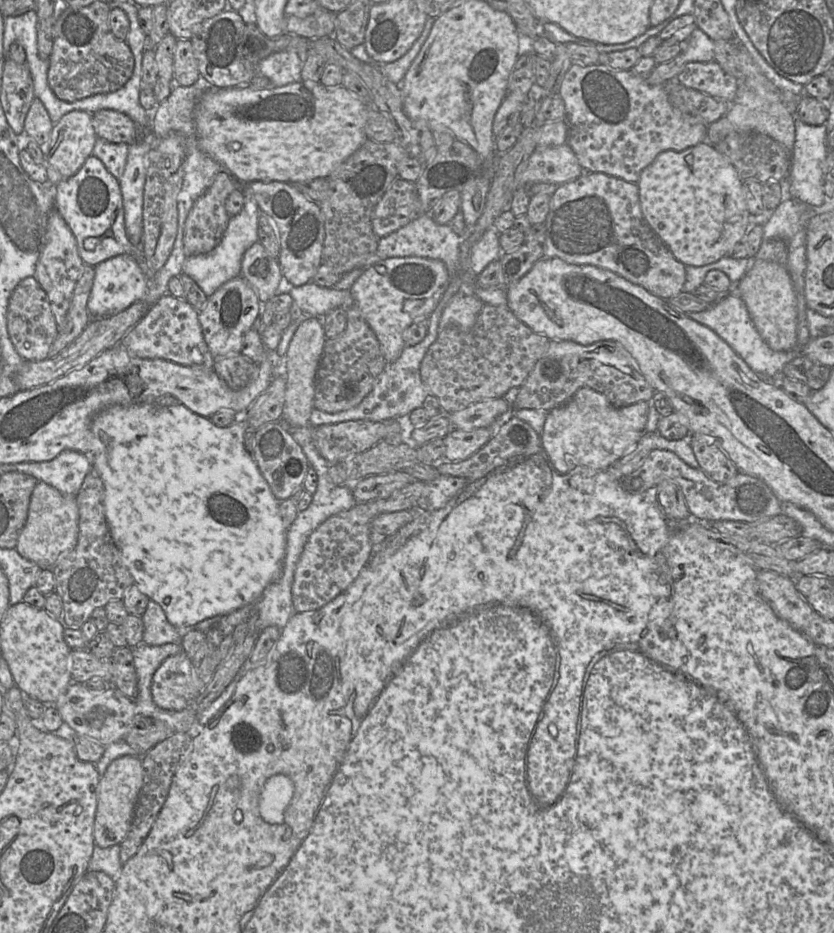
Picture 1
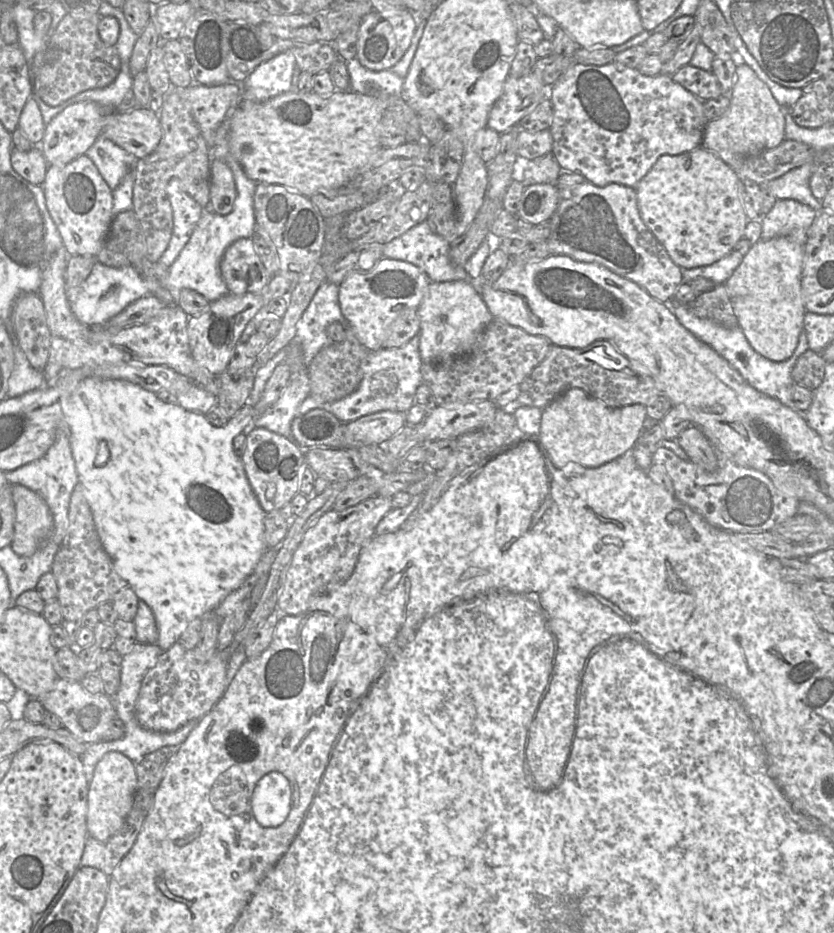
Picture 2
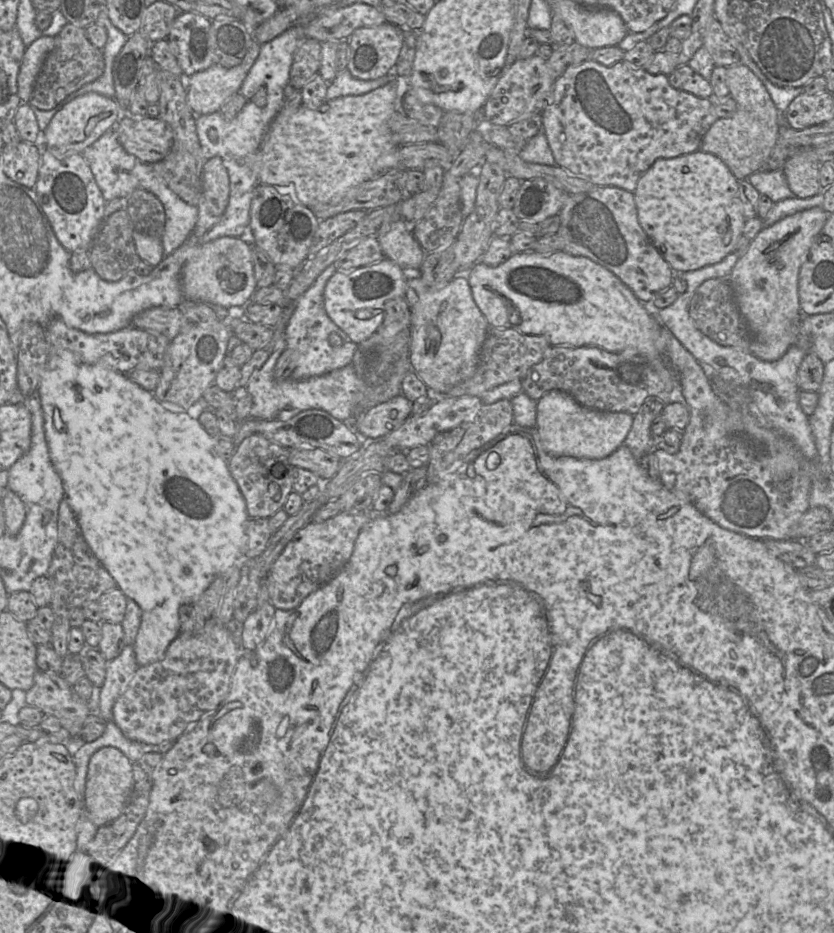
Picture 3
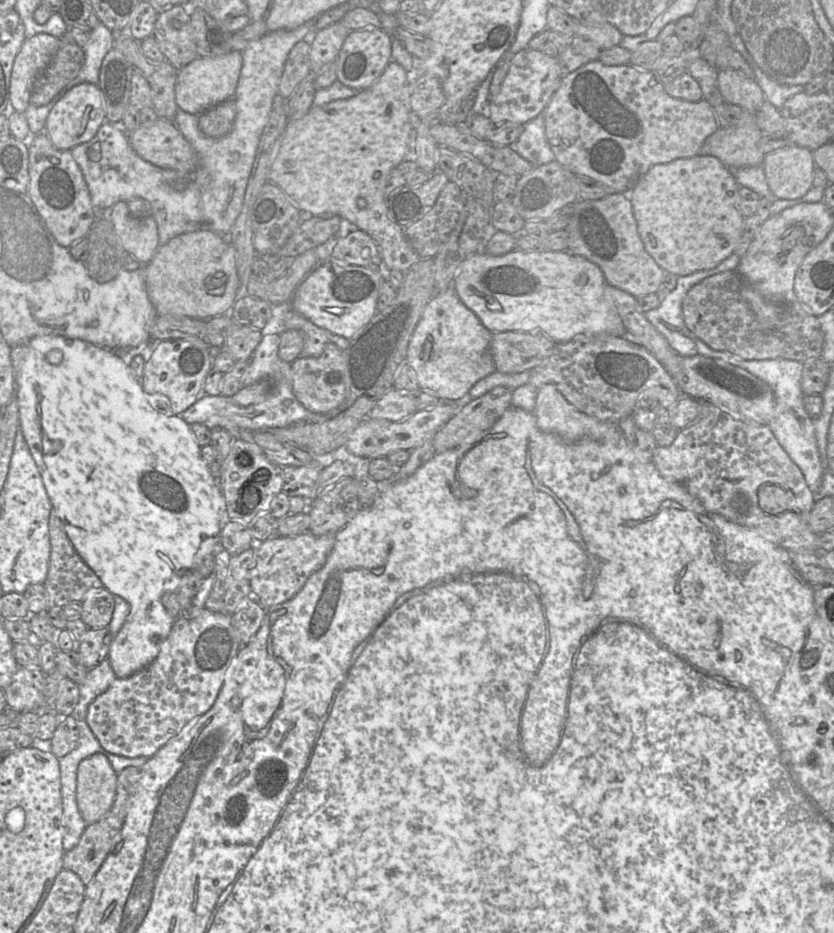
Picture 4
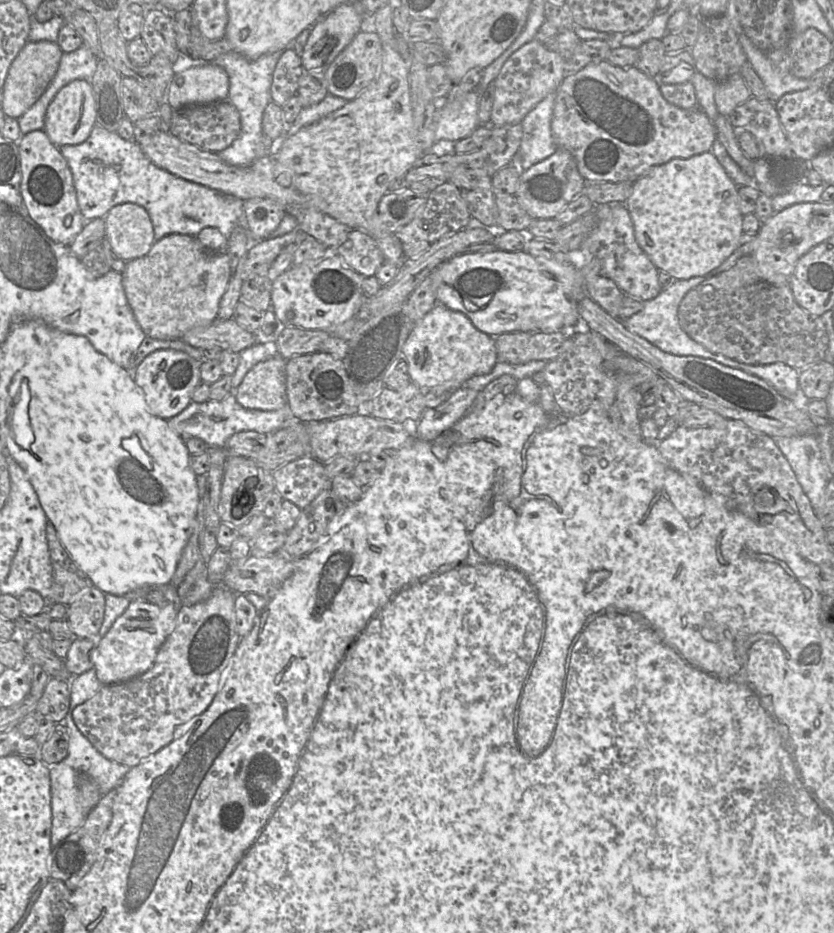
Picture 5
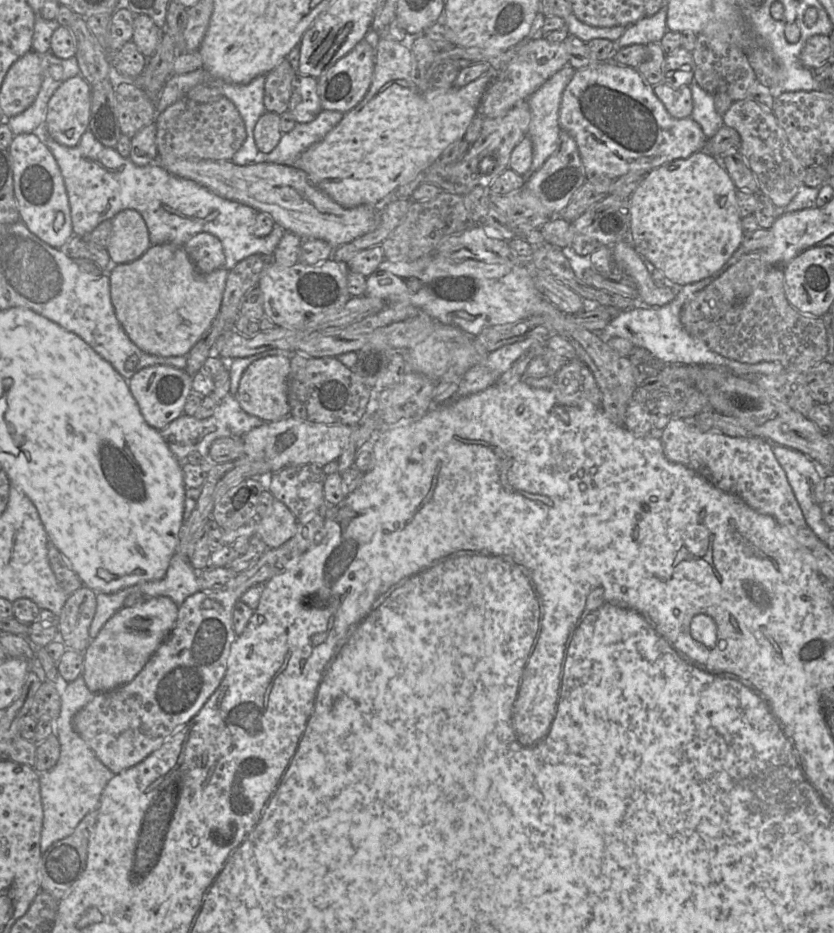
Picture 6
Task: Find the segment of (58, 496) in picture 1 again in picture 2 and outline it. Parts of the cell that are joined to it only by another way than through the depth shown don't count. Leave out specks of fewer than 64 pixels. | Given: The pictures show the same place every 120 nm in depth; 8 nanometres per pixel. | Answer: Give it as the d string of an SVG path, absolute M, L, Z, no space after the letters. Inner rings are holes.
M12 485L15 505L13 550L20 556L33 555L48 538L53 528L53 516L45 500L22 485Z

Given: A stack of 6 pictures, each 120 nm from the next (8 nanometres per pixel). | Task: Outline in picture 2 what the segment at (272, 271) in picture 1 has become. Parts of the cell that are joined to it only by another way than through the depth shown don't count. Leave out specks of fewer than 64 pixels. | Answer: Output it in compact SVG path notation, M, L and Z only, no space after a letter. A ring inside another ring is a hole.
M251 238L233 242L224 252L219 269L229 293L234 295L262 294L271 279Z

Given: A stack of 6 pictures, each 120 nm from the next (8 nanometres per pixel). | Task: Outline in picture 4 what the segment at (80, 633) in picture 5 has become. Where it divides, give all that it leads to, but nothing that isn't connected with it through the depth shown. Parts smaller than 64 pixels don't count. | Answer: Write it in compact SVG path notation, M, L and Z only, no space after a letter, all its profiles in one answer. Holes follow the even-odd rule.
M105 587L99 588L88 593L81 601L81 606L80 620L89 629L107 628L115 607L114 595Z

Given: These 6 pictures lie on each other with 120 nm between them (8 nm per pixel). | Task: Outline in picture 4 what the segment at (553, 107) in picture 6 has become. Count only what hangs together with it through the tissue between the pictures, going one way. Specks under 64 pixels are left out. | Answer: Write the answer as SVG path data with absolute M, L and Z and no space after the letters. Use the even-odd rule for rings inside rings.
M543 112L524 125L519 139L509 147L535 168L555 160L555 155L545 136Z

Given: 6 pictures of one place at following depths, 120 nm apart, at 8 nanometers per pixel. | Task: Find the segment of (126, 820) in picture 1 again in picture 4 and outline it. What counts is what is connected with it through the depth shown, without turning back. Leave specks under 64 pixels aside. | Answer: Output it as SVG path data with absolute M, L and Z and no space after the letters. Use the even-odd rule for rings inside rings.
M104 754L82 760L77 768L77 803L87 824L105 816L112 807L118 774Z

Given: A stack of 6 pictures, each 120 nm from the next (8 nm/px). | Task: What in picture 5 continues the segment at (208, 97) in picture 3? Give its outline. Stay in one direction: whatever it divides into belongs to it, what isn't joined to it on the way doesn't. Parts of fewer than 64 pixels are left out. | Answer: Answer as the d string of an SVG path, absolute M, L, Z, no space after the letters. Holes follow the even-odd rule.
M216 65L196 66L174 75L167 90L167 102L175 109L226 100L229 77Z

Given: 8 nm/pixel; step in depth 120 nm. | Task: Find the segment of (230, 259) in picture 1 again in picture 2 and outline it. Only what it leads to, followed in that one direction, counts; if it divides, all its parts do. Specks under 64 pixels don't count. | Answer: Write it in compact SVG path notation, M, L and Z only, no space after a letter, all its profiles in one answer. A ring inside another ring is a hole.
M229 116L217 128L214 138L215 144L208 149L208 158L210 164L215 159L223 160L233 174L237 192L233 209L227 215L218 215L210 209L204 209L190 239L172 265L168 267L167 277L164 281L164 287L175 295L182 289L190 289L201 294L210 303L229 293L219 269L224 252L236 240L252 238L256 228L254 213L256 182L245 174L241 165L231 154L228 144L228 133Z

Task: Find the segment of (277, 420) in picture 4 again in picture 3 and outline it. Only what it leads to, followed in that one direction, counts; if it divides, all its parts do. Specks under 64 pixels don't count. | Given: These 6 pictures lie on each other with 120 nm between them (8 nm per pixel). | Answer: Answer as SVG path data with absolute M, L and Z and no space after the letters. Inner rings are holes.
M279 339L274 350L263 366L250 377L245 391L252 397L253 406L249 419L264 421L287 421L297 414L310 409L326 411L335 419L346 425L352 425L351 420L356 412L356 393L363 391L363 382L357 377L352 365L335 370L326 375L295 381L291 378L276 381L274 367L281 353L287 348L284 339Z

